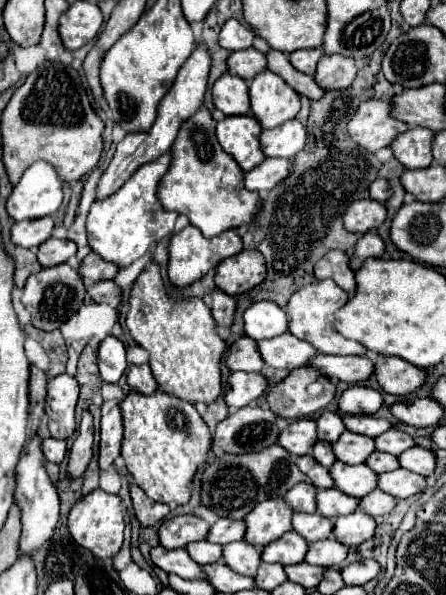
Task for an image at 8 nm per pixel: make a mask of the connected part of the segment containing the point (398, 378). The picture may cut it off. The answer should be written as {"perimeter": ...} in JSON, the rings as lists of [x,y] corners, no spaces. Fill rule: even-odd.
{"perimeter":[[[379,356],[375,362],[375,376],[385,392],[405,396],[425,384],[427,372],[419,366],[411,366],[409,362],[403,362],[403,358]]]}

